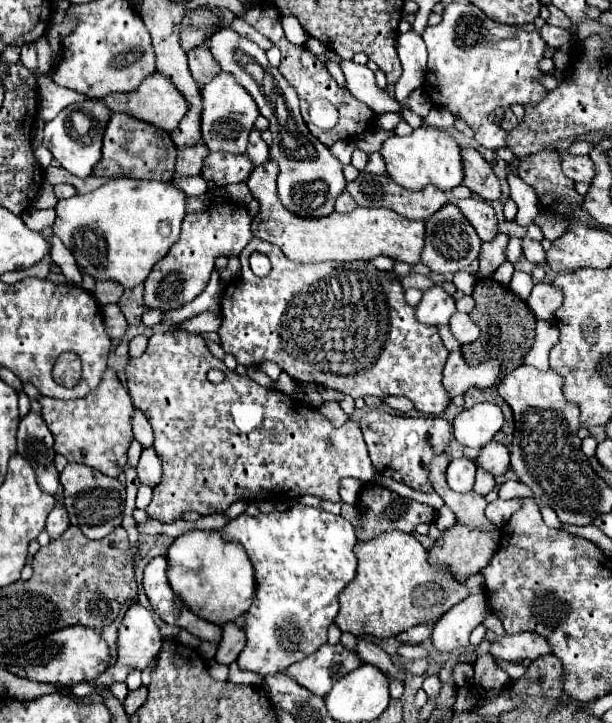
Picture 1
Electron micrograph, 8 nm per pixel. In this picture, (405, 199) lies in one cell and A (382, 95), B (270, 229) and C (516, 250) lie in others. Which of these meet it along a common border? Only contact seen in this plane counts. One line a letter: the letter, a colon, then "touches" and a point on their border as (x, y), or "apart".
A: apart
B: touches (392, 211)
C: apart

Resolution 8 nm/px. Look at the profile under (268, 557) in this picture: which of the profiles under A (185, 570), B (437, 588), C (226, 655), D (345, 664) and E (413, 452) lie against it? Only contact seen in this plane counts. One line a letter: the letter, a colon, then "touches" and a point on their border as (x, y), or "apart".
A: touches (250, 563)
B: touches (348, 582)
C: touches (244, 644)
D: touches (306, 656)
E: apart

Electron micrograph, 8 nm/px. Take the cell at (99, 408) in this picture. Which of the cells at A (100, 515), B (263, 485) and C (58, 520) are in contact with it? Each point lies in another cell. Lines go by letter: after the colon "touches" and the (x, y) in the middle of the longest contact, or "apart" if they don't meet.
A: touches (93, 468)
B: touches (129, 394)
C: apart

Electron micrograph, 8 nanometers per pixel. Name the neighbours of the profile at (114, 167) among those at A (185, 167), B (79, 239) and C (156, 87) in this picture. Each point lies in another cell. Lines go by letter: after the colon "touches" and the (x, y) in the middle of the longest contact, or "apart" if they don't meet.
A: touches (174, 160)
B: touches (148, 179)
C: touches (141, 120)

